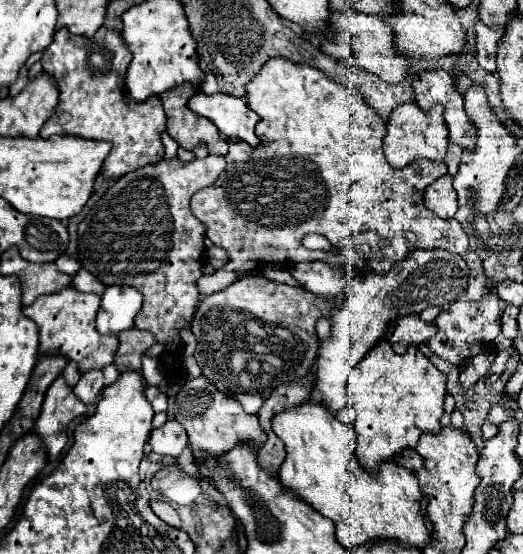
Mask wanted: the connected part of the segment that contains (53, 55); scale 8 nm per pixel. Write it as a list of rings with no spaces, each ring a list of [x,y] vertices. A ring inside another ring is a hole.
[[[67,28],[55,32],[53,42],[43,52],[43,70],[59,84],[59,102],[53,116],[43,124],[41,138],[53,134],[69,134],[91,140],[109,140],[113,144],[105,164],[105,178],[121,178],[123,174],[157,162],[165,148],[161,144],[161,132],[165,130],[165,112],[159,96],[147,98],[147,102],[129,102],[123,90],[123,78],[131,62],[121,32],[99,28],[95,36],[71,36]]]

